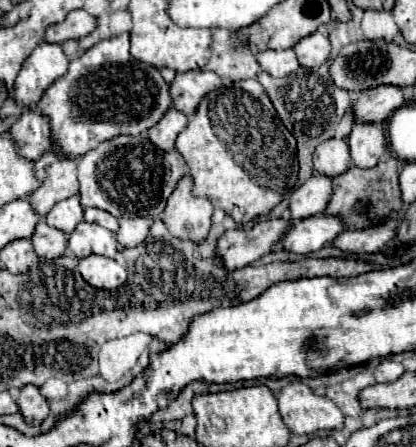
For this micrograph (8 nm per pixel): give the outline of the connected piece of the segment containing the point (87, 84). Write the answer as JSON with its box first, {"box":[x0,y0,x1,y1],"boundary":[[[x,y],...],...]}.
{"box":[39,34,173,158],"boundary":[[[119,34],[109,40],[101,40],[83,52],[79,58],[69,62],[69,70],[65,76],[57,78],[43,94],[39,102],[39,112],[51,118],[51,128],[55,130],[55,146],[57,154],[75,154],[75,158],[85,152],[97,148],[101,142],[111,140],[121,134],[139,136],[141,132],[153,128],[163,114],[173,106],[169,84],[163,80],[159,70],[151,64],[143,64],[129,54],[129,34]]]}

